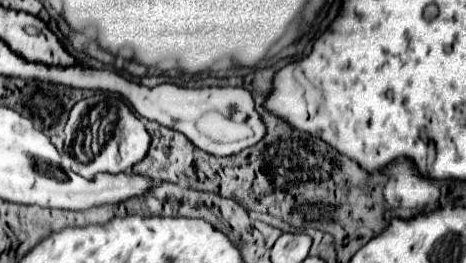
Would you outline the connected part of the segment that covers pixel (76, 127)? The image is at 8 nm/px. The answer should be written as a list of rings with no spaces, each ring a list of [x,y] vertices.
[[[104,93],[84,97],[72,107],[64,135],[64,151],[70,157],[72,171],[80,173],[82,177],[94,177],[96,173],[122,173],[132,169],[140,159],[144,159],[150,147],[150,135],[144,123],[120,97],[110,97]]]

